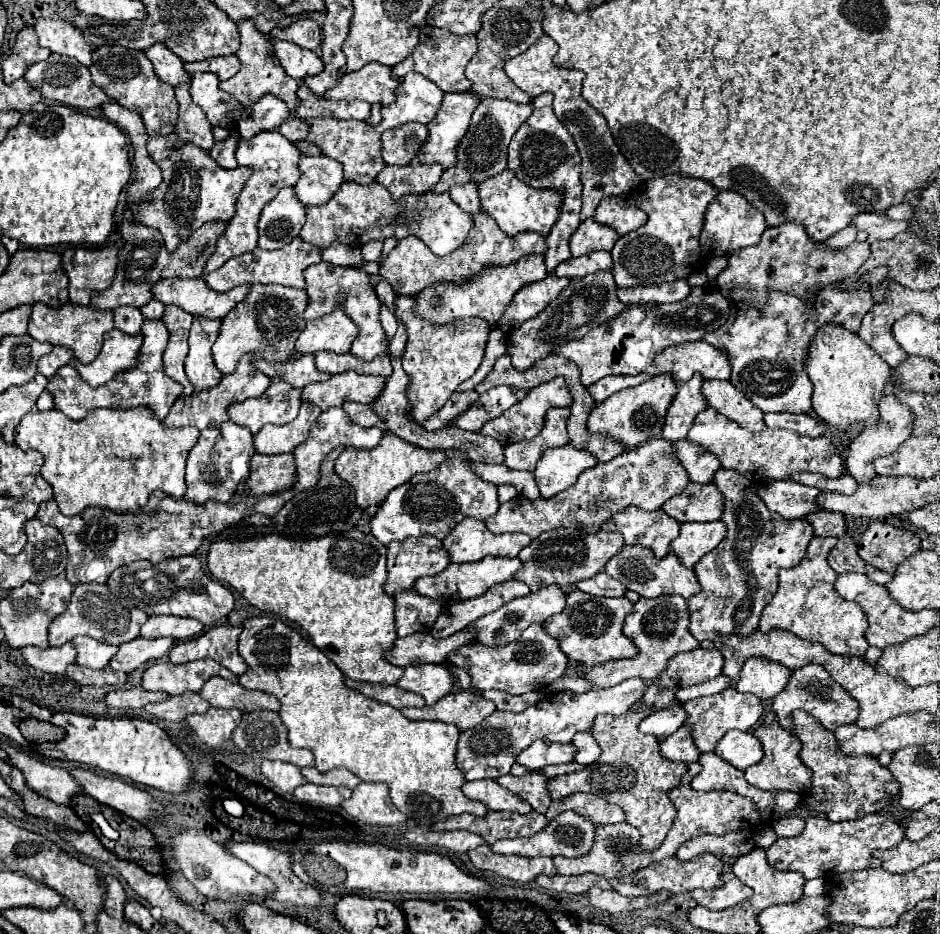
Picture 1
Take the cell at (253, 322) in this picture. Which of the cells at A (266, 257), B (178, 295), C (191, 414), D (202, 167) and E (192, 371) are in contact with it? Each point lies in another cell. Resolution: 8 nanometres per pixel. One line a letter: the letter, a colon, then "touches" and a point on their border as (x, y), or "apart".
A: touches (278, 284)
B: touches (237, 303)
C: touches (238, 361)
D: apart
E: touches (211, 349)

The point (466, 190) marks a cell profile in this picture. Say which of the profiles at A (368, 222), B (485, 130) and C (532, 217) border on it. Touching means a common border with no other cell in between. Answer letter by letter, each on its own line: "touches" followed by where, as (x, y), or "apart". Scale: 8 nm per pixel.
A: touches (457, 204)
B: touches (462, 183)
C: touches (478, 197)

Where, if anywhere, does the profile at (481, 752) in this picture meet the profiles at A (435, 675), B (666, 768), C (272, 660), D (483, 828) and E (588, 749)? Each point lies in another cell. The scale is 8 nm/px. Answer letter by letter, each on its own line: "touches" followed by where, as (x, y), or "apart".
A: apart
B: touches (612, 714)
C: touches (455, 760)
D: apart
E: touches (579, 732)

